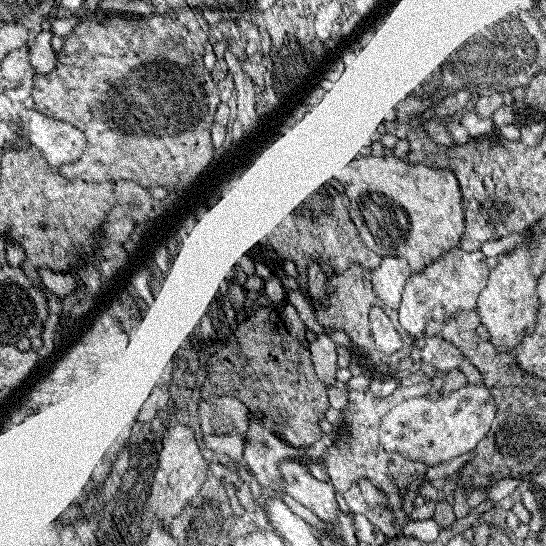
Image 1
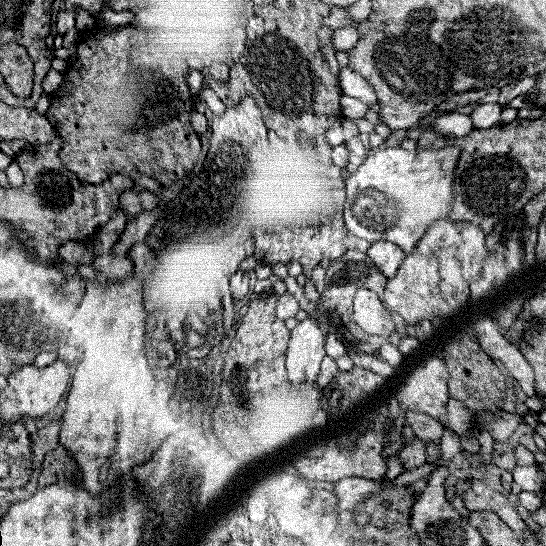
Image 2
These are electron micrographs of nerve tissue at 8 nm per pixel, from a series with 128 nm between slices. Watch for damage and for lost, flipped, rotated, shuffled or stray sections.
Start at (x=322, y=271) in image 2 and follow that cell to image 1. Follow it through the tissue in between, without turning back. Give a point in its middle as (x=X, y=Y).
(x=316, y=279)

